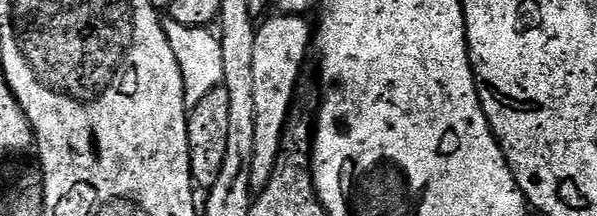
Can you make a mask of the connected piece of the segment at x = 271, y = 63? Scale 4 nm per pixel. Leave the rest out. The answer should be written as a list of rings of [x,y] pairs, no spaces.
[[[267,17],[267,22],[263,26],[261,23],[256,29],[256,49],[252,64],[256,99],[256,144],[252,151],[250,173],[250,189],[254,192],[261,192],[270,182],[272,168],[282,151],[282,133],[295,105],[294,89],[298,86],[306,53],[312,50],[312,26],[306,23],[309,21],[305,17],[277,17]]]

